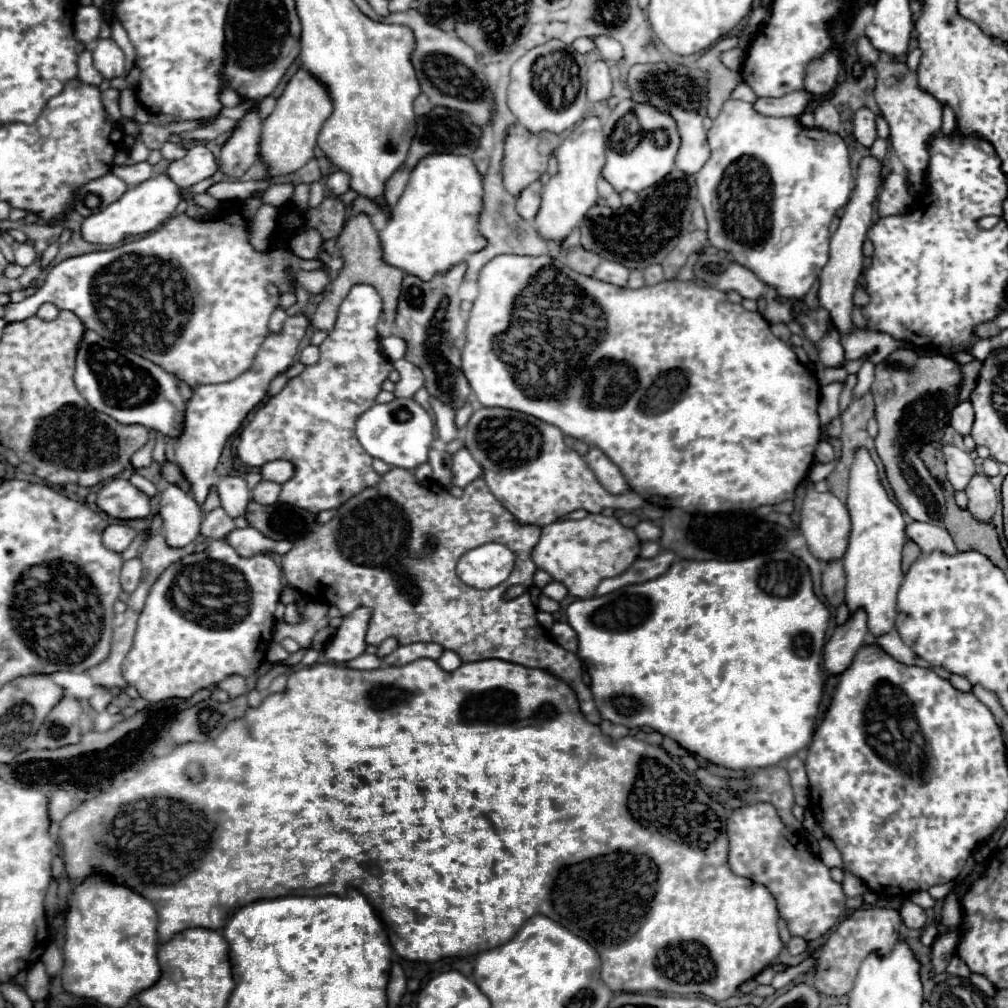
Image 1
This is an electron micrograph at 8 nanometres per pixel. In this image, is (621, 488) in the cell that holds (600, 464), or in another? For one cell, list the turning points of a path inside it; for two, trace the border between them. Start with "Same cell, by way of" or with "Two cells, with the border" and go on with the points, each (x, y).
Same cell, by way of (611, 481)

